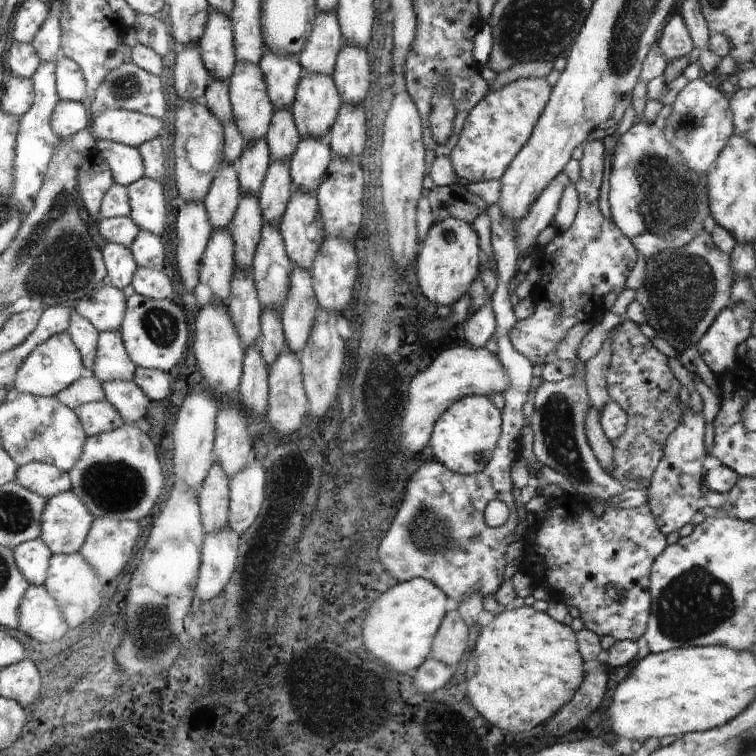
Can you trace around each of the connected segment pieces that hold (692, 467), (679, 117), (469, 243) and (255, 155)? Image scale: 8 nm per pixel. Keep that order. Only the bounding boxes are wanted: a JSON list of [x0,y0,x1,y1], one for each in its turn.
[[646,409,707,534],[655,76,735,176],[415,217,478,307],[236,139,271,196]]

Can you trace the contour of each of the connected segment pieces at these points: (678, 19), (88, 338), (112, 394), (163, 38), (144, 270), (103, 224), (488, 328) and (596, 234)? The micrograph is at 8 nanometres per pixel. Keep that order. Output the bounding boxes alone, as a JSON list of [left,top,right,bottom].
[[658,12,694,63],[67,312,99,376],[102,380,148,422],[132,13,174,56],[131,267,174,300],[96,217,139,248],[462,304,496,348],[508,140,636,366]]

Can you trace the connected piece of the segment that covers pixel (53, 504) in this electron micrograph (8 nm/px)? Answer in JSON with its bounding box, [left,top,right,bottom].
[39,491,95,554]

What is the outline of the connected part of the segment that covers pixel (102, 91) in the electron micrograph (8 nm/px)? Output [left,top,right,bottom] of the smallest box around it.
[88,60,166,120]

